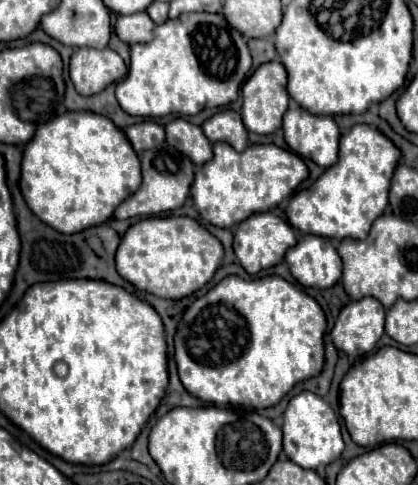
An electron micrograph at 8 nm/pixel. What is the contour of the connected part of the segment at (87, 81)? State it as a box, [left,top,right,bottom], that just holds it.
[69,48,125,96]

